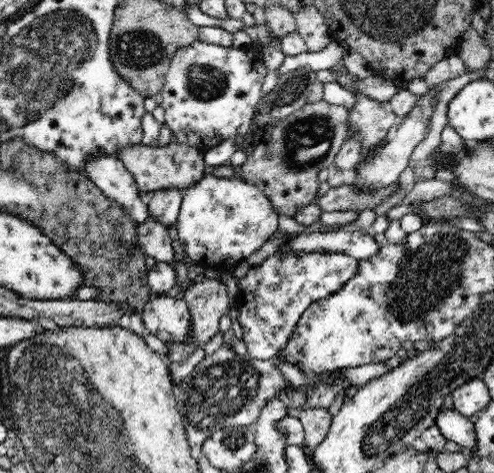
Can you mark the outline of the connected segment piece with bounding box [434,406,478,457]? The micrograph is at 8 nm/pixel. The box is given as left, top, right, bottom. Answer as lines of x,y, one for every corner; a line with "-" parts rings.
443,406
434,424
448,440
456,442
460,448
463,448
462,452
468,457
478,450
474,423
468,417
462,416
456,409
446,409

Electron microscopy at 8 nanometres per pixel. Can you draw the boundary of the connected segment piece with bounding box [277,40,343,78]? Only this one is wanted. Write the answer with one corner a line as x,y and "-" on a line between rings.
332,40
324,50
320,52
302,52
296,56
285,56
277,69
278,78
290,74
300,67
308,67
316,72
329,69
342,62
343,47

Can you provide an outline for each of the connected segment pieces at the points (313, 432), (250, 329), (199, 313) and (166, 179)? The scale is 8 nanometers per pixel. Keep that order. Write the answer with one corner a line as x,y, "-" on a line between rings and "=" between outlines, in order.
306,408
299,411
300,414
292,416
296,416
304,427
302,446
308,451
314,450
326,438
333,416
326,408
=
276,252
274,256
266,258
259,266
250,267
248,273
239,279
240,294
237,296
237,310
240,313
239,323
243,328
243,341
247,346
250,358
270,360
276,354
282,353
294,334
298,320
308,306
336,294
338,290
354,278
359,272
359,262
349,255
334,253
308,252
308,254
283,254
=
201,277
196,282
192,283
188,288
184,289
185,303
188,305
190,311
190,319
192,319
192,334
186,342
166,342
168,352
166,357
170,362
182,362
184,358
192,354
198,347
204,346
210,338
212,338
218,331
220,331
220,318
228,314
228,293
226,292
226,285
218,278
207,279
=
173,140
165,147
136,144
123,149
117,157
130,171
138,187
144,193
170,188
179,189
183,192
203,180
207,173
211,173
209,167
205,164
203,152
195,147
178,144

